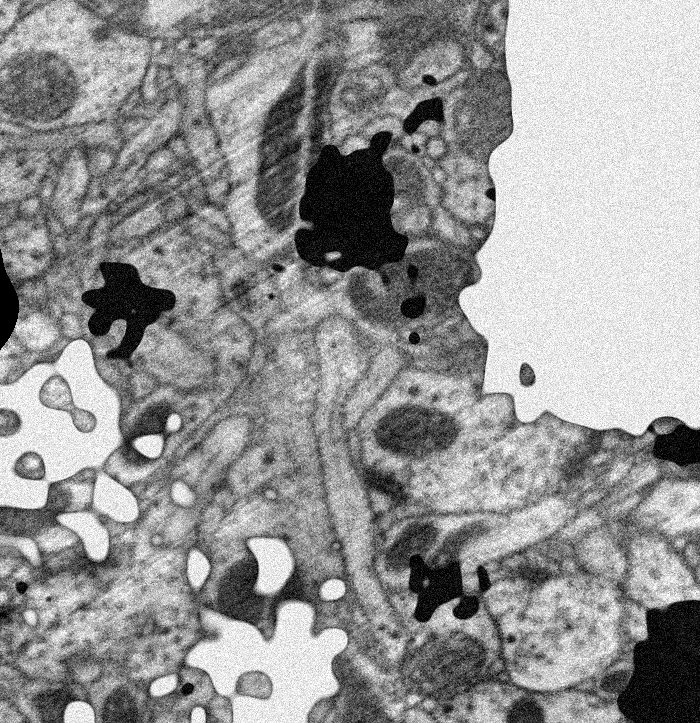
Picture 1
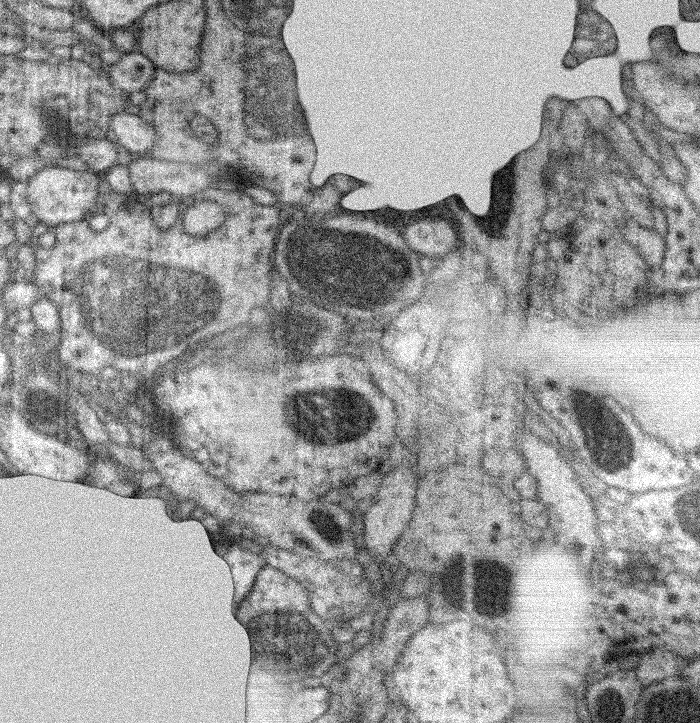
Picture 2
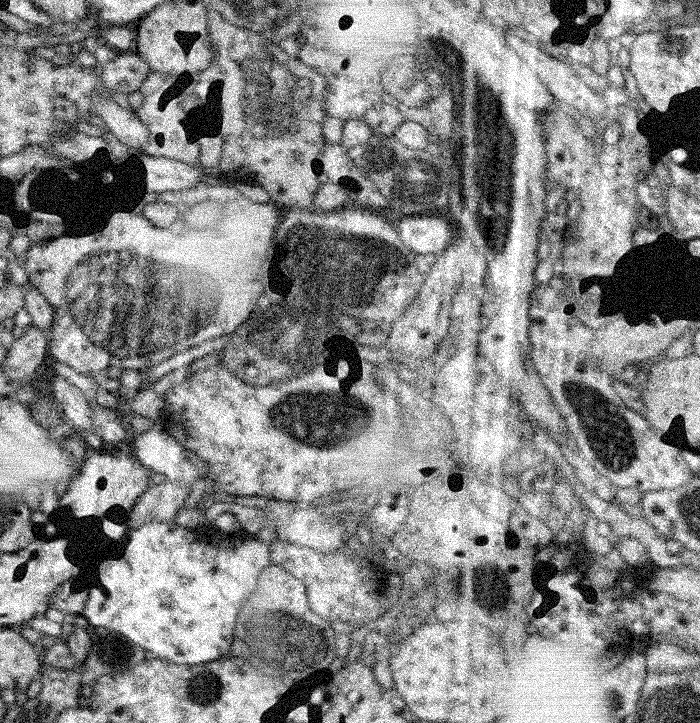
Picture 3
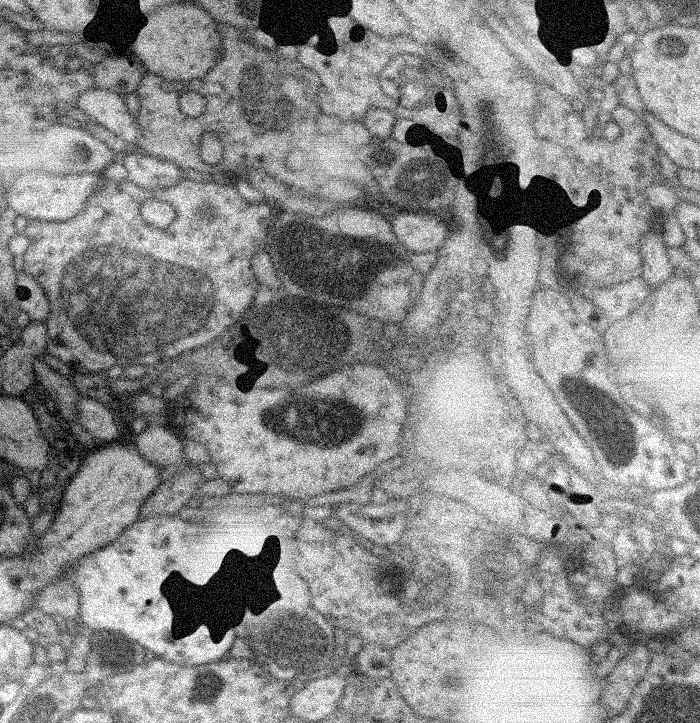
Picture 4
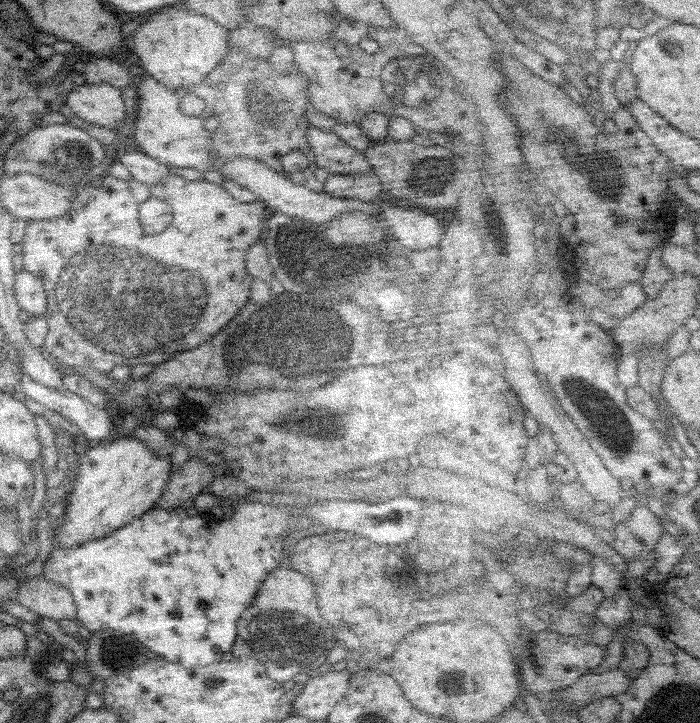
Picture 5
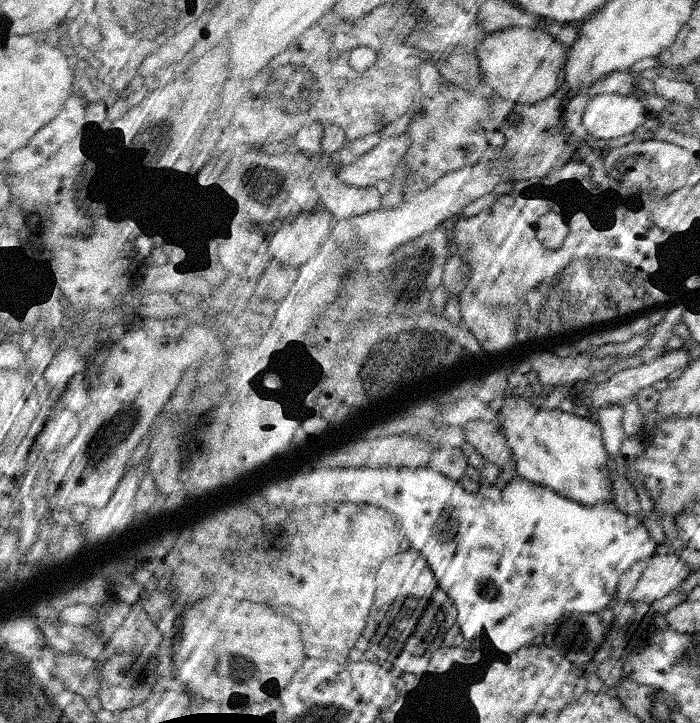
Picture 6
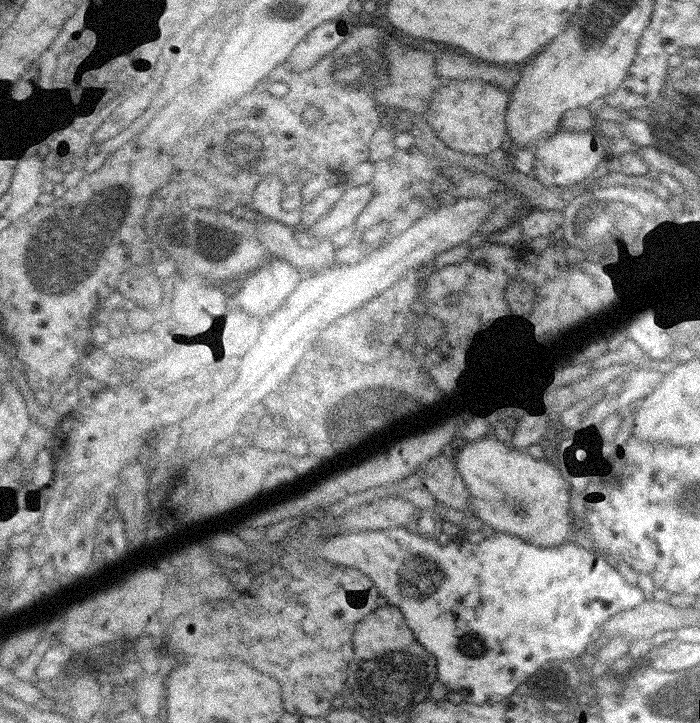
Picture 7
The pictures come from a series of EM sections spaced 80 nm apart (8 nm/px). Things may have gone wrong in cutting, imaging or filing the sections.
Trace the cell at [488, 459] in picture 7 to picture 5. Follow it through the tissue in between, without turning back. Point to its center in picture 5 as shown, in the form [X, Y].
[119, 481]

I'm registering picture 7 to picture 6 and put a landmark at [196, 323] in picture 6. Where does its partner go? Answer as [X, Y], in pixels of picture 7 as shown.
[159, 385]

